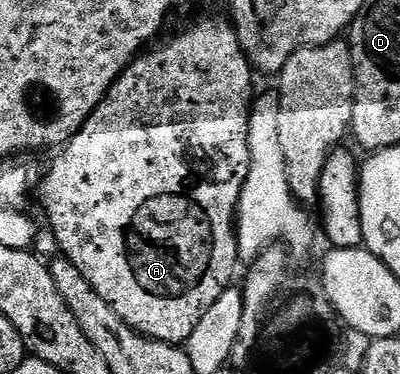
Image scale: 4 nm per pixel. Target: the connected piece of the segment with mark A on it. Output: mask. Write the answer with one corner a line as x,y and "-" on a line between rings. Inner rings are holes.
201,18
194,26
186,28
182,34
169,38
166,42
158,41
152,48
137,55
129,67
119,75
115,84
111,84
105,99
97,105
95,112
83,124
79,133
69,139
61,154
53,162
39,183
41,206
49,217
49,226
53,229
53,238
57,241
60,253
99,292
109,307
138,334
154,338
160,342
184,344
189,341
191,332
207,316
211,304
223,296
225,290
234,285
233,273
237,270
237,250
239,250
237,227
237,205
240,192
247,180
251,168
251,152
248,146
248,130
251,103
255,98
253,77
255,71
249,65
243,48
239,44
237,31
232,21
225,18

